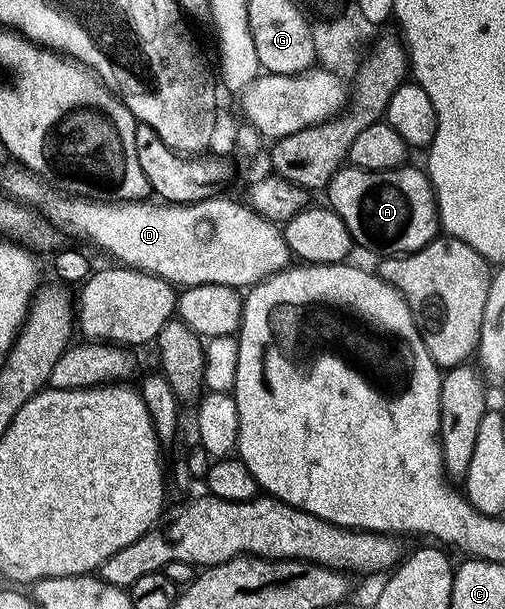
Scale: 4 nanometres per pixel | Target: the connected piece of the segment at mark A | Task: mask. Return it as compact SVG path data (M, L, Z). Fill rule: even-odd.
M348 163L328 180L327 204L340 216L342 223L346 223L346 231L350 231L353 242L359 248L361 245L364 249L377 249L380 255L413 253L435 241L441 232L440 212L436 209L434 182L428 178L427 172L423 168L408 168L370 171Z

